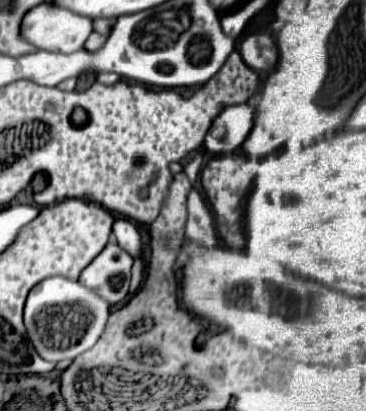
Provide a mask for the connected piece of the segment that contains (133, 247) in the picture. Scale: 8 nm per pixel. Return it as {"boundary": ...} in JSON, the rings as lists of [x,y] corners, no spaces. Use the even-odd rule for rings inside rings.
{"boundary":[[[117,219],[113,225],[113,233],[117,237],[117,243],[133,257],[133,259],[141,259],[143,257],[143,243],[141,243],[141,235],[135,227],[133,221],[129,219]]]}

